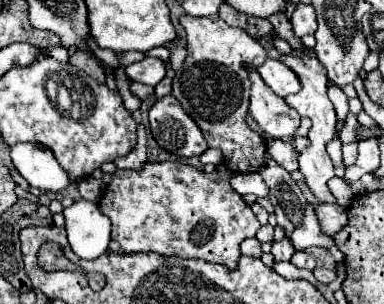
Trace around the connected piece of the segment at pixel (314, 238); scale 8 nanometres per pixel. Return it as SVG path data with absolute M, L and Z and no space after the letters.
M307 203L307 207L305 207L303 223L293 229L293 233L291 233L289 239L291 239L291 243L295 245L297 251L301 251L305 247L319 246L329 249L335 246L332 237L321 233L321 227L319 227L317 219L313 217L313 205L311 203Z

